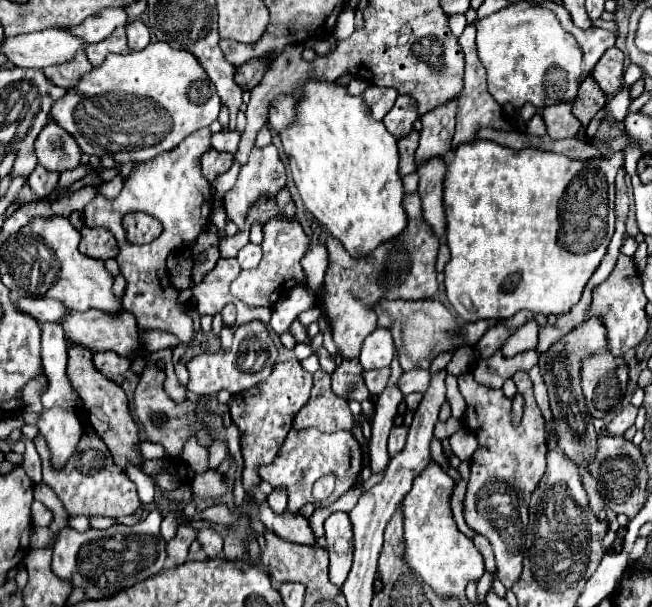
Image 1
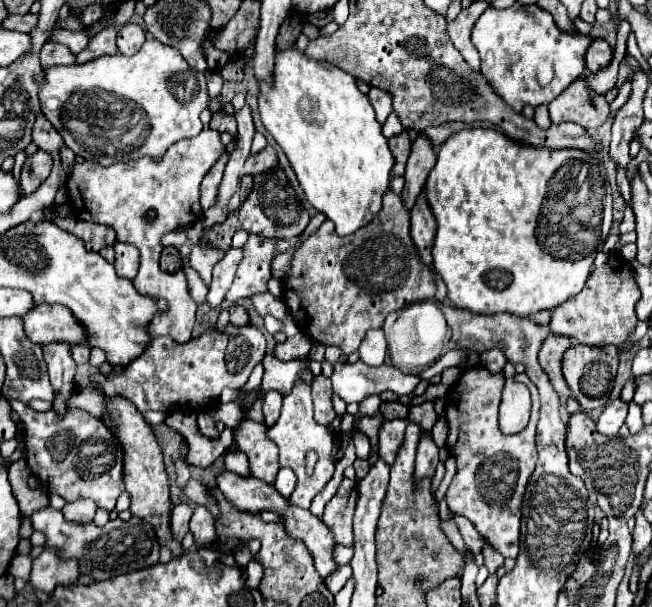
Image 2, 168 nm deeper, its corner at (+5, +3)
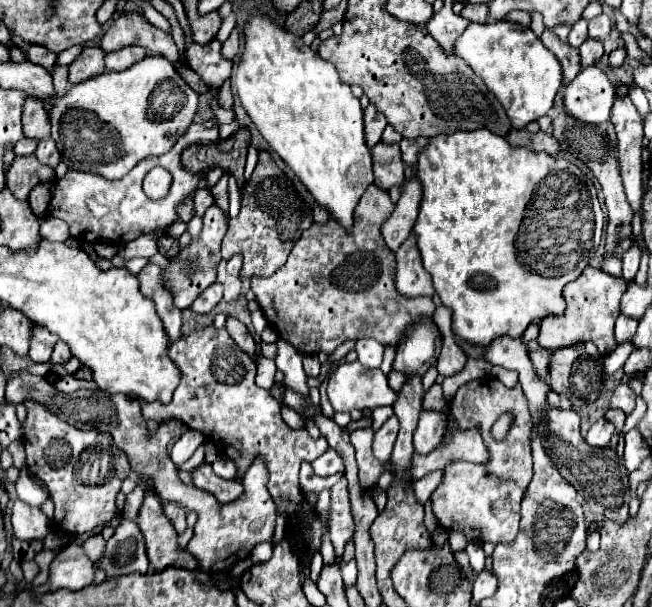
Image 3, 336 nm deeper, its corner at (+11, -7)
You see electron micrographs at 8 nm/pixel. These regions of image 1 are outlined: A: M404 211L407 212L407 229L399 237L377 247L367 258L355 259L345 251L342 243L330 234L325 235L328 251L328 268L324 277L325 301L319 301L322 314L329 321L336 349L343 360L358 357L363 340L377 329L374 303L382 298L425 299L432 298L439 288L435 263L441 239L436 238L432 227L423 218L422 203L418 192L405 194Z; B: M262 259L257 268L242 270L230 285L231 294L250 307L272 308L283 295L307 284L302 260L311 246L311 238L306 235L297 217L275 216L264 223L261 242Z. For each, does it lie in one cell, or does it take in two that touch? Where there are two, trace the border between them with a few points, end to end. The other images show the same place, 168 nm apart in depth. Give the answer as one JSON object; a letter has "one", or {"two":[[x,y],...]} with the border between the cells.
{"A":"one","B":"one"}

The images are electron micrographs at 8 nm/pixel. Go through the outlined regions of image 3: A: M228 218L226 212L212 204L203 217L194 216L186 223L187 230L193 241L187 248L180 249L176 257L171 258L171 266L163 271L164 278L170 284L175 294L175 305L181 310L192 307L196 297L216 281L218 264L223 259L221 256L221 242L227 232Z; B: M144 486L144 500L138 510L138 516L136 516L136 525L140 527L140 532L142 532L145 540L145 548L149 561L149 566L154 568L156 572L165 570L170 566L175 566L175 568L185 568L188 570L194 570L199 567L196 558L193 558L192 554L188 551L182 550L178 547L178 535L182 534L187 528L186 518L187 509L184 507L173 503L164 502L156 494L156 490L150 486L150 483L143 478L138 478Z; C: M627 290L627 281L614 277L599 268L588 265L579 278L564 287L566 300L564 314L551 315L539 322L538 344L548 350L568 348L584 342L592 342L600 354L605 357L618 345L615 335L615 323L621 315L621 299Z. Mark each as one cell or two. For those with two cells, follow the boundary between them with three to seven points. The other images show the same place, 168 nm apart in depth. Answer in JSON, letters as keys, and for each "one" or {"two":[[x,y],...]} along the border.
{"A":{"two":[[203,217],[199,236],[193,241]]},"B":{"two":[[164,502],[162,504],[163,514],[178,534]]},"C":"one"}

